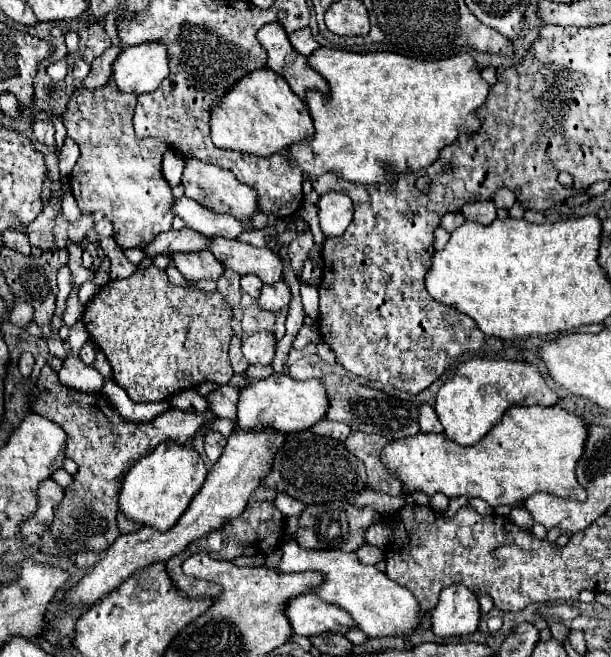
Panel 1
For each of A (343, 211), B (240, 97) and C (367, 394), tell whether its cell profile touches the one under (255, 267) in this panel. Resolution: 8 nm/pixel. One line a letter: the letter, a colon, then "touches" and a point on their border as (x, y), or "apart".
A: apart
B: apart
C: apart

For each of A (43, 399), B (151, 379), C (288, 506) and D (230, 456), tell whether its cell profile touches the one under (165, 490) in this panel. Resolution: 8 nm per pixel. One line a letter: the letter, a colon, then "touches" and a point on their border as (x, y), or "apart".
A: touches (139, 459)
B: apart
C: apart
D: touches (183, 512)

